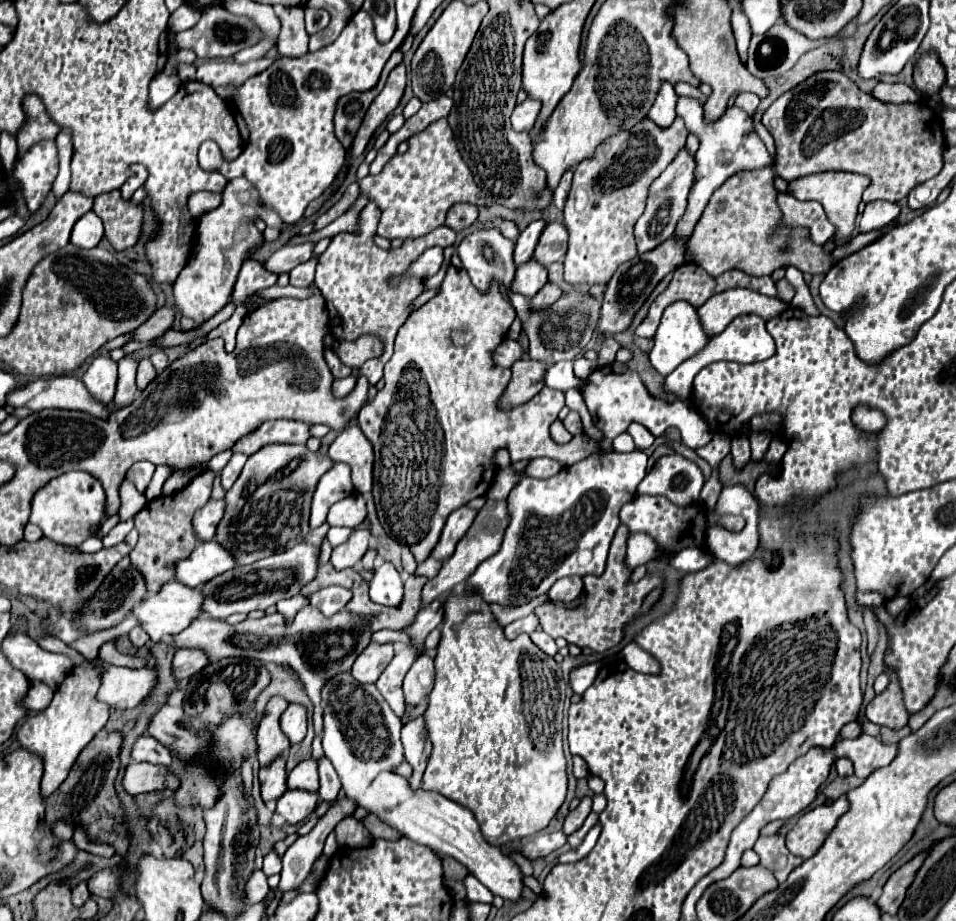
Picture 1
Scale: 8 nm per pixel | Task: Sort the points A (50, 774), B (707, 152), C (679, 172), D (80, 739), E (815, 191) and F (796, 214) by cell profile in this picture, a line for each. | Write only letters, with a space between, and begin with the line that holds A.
A D
B
C
E
F

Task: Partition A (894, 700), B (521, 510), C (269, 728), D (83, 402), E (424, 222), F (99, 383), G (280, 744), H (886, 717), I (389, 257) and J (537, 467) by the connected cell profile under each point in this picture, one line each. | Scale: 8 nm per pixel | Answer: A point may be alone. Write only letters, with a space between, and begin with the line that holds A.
A H
B
C G
D
E
F
I
J

